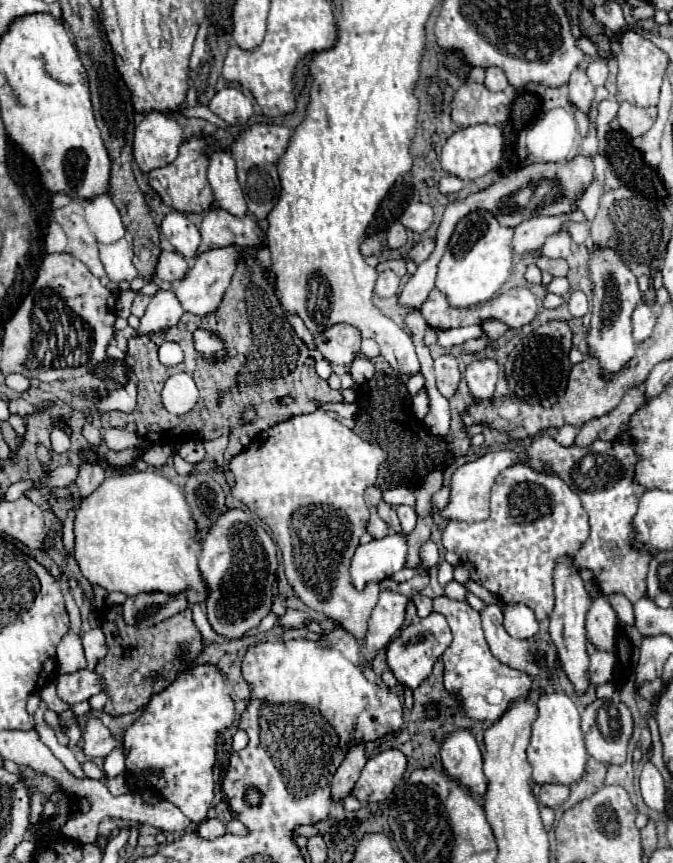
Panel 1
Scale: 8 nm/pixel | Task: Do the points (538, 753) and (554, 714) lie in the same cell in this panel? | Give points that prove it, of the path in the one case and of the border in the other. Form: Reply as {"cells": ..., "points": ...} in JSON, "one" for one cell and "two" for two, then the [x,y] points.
{"cells":"one","points":[[554,737]]}

